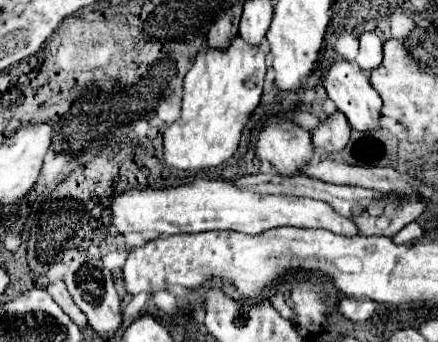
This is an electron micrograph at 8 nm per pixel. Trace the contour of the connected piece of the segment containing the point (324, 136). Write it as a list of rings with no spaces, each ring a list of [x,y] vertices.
[[[340,111],[326,117],[316,129],[312,129],[312,143],[316,147],[324,147],[326,151],[340,151],[346,147],[350,139],[350,125]]]

